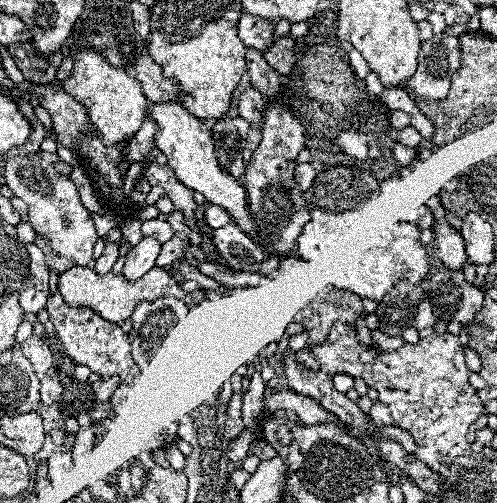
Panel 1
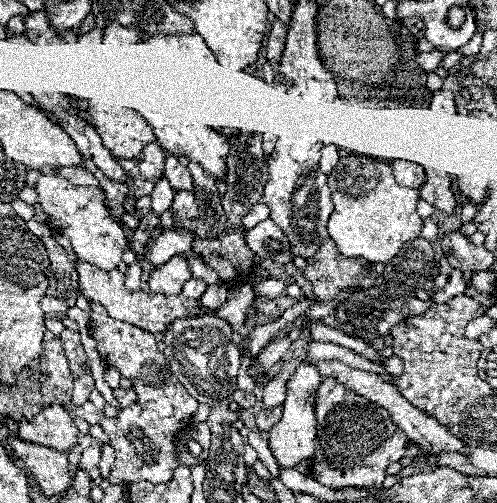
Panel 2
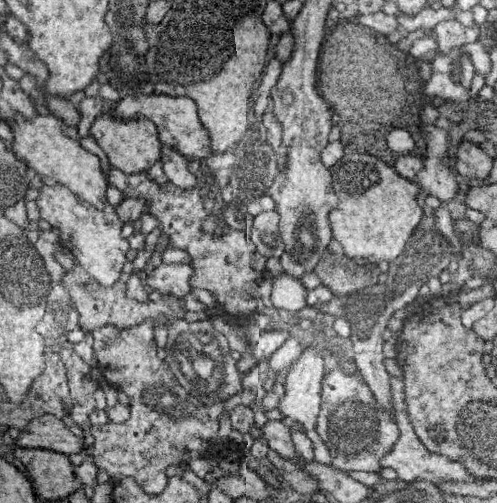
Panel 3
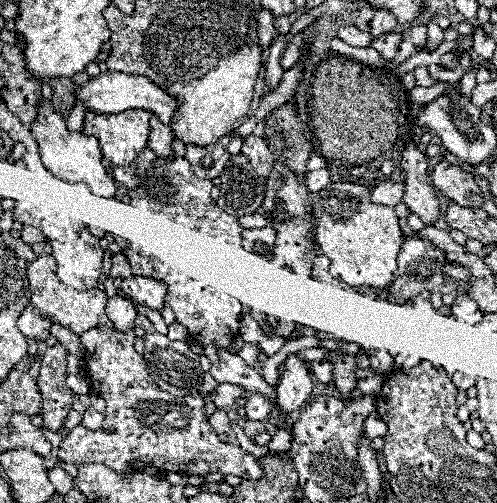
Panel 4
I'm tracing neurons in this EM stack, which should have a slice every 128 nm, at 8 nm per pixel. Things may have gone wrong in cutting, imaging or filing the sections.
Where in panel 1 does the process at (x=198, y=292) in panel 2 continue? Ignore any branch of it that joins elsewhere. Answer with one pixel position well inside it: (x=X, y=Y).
(x=172, y=251)

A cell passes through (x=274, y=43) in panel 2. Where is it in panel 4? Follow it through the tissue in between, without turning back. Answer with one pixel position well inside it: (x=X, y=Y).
(x=294, y=51)

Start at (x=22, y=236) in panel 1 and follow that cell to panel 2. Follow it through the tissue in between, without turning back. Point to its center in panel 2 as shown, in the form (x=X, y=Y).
(x=41, y=229)

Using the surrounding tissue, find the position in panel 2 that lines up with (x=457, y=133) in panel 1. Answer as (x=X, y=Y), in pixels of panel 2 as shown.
(x=480, y=66)

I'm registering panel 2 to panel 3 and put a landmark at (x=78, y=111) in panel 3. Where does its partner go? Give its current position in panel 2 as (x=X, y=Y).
(x=69, y=98)

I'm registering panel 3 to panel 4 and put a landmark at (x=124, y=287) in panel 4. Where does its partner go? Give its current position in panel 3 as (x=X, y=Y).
(x=147, y=274)

